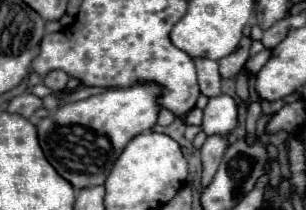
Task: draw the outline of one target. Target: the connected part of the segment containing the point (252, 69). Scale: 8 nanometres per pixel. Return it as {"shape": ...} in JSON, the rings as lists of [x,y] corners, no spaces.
{"shape":[[[264,48],[260,54],[256,54],[254,58],[250,58],[248,62],[246,62],[246,68],[248,68],[248,72],[250,74],[256,74],[266,62],[268,62],[268,58],[270,58],[270,54],[272,54],[272,50],[268,50],[268,48]]]}

